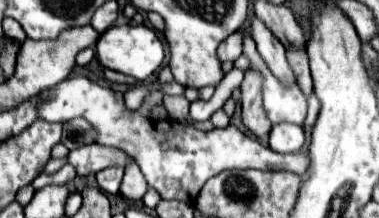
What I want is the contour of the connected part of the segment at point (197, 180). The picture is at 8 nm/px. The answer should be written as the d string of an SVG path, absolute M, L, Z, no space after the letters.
M68 77L66 81L60 81L60 85L44 89L44 93L40 93L38 97L40 97L40 119L64 123L72 117L86 117L98 131L98 143L126 151L138 163L150 187L154 187L164 199L196 201L202 185L210 177L226 169L294 171L300 177L306 177L308 173L310 157L302 151L292 155L274 153L256 139L244 135L236 125L212 131L198 131L192 125L174 119L162 121L146 119L138 111L126 109L124 93L114 91L86 77Z

